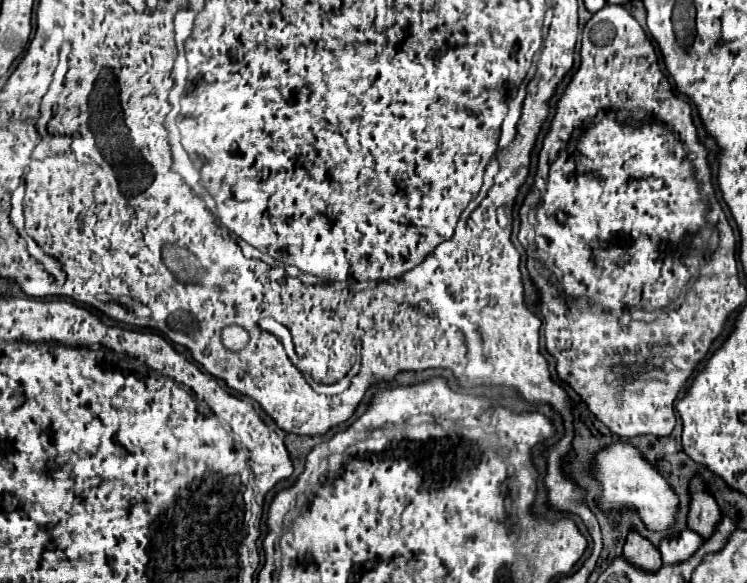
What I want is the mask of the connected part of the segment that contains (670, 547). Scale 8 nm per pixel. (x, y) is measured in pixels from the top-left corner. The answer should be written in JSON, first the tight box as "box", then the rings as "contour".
{"box":[660,528,702,564],"contour":[[[684,528],[678,538],[662,538],[660,552],[664,564],[674,564],[678,560],[684,560],[686,556],[692,556],[692,552],[702,544],[702,536],[698,536],[692,528]]]}

